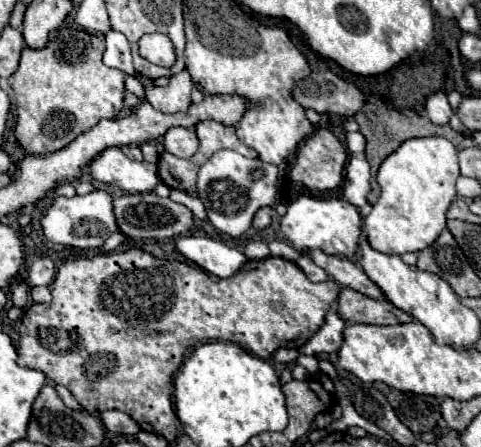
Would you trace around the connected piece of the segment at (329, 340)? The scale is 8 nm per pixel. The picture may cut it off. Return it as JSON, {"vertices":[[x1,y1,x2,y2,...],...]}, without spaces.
{"vertices":[[328,312,324,318,324,326,300,348,300,352,312,354,312,356,334,354,340,348,344,326,346,322,340,318,338,312]]}

